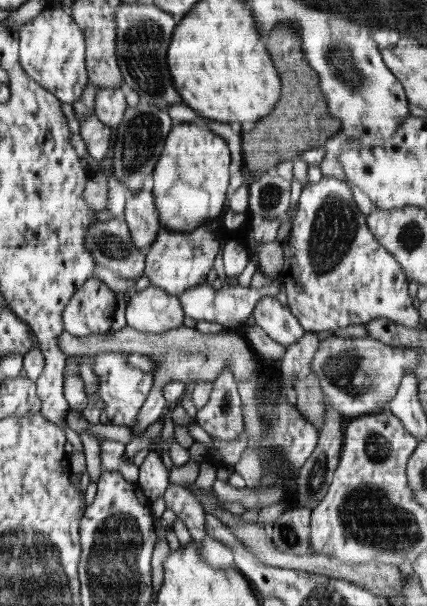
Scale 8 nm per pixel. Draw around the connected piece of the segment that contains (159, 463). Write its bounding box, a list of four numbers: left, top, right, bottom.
[138,451,169,502]

